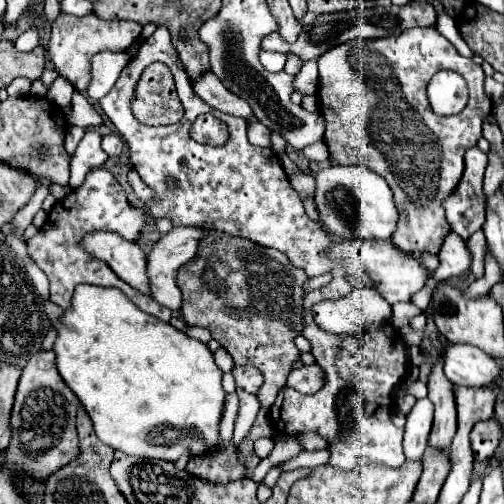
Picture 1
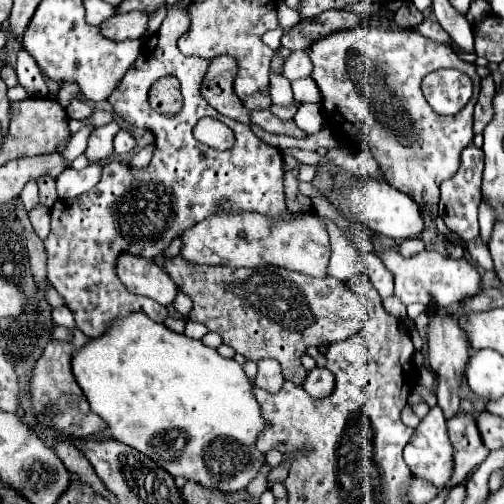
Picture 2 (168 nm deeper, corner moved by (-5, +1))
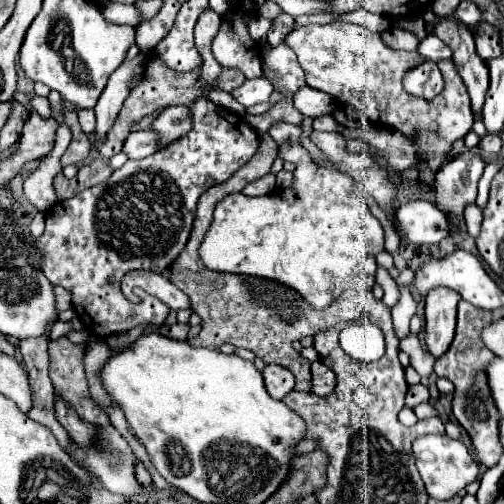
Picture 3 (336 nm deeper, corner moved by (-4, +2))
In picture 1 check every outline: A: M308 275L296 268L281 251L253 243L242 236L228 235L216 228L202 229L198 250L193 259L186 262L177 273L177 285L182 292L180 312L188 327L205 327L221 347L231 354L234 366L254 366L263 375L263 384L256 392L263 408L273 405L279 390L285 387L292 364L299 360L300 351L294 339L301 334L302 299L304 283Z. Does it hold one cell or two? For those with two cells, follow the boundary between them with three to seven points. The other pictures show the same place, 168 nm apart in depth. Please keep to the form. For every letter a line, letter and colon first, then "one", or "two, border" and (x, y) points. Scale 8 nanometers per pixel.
A: one

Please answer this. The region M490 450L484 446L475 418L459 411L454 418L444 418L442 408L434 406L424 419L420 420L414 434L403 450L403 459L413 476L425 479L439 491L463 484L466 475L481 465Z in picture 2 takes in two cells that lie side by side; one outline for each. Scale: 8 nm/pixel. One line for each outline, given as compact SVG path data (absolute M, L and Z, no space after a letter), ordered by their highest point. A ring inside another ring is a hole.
M434 406L424 419L420 420L414 434L403 450L403 459L410 468L413 476L425 479L439 491L447 488L447 483L452 480L454 473L454 446L448 436L447 419L444 418L442 408Z
M459 411L454 418L447 420L448 436L454 446L454 473L447 488L463 484L466 475L481 465L490 453L484 446L475 418Z

